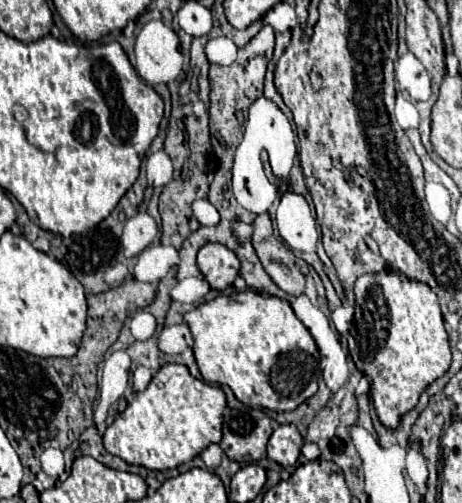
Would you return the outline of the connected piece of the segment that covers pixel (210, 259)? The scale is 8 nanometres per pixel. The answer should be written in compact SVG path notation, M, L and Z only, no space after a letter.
M208 243L198 251L198 267L208 281L210 289L222 291L234 283L238 277L240 261L234 251L220 243Z

